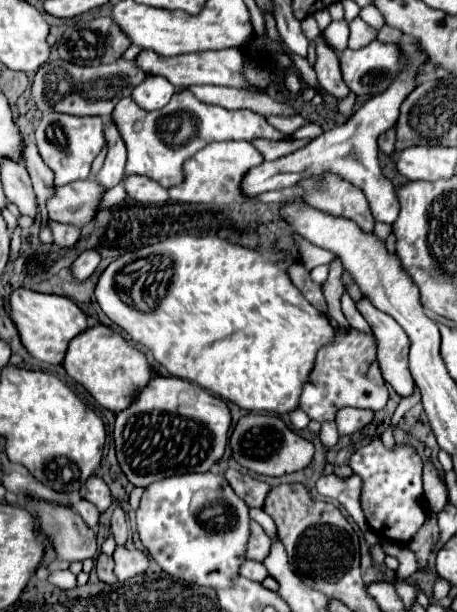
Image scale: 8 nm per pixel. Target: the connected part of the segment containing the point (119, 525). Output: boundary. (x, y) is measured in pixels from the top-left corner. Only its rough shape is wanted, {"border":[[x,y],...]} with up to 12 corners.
{"border":[[122,507],[112,515],[112,537],[118,545],[128,539],[128,521]]}

